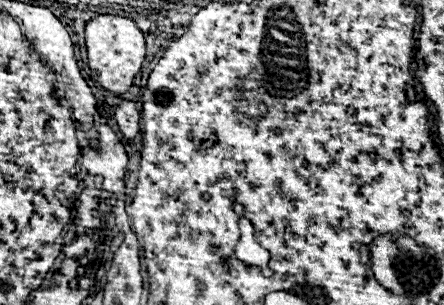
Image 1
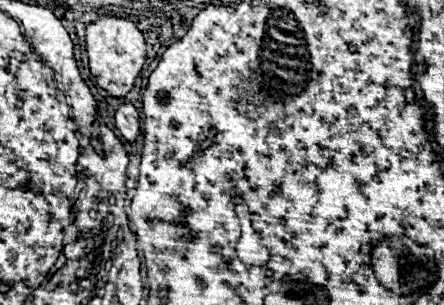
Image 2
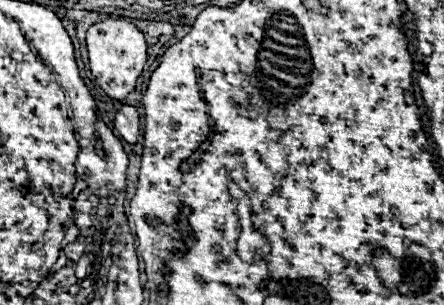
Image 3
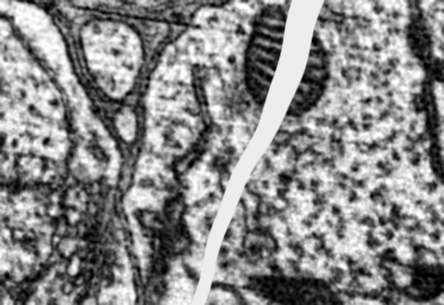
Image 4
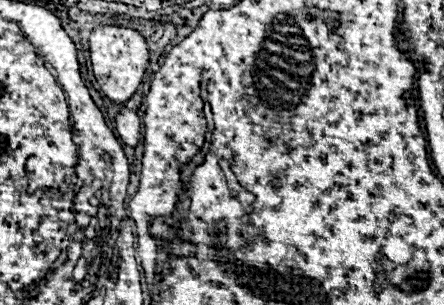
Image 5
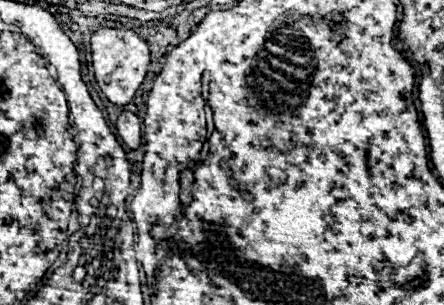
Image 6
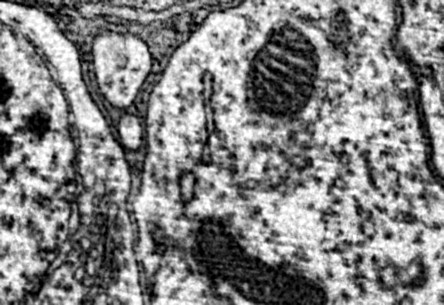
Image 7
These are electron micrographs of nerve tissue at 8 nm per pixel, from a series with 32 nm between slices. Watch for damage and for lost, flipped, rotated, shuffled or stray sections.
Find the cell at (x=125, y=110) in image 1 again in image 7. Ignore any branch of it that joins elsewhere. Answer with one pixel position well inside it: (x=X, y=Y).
(x=129, y=126)

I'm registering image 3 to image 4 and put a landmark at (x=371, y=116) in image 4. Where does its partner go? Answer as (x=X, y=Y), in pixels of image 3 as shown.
(x=361, y=112)

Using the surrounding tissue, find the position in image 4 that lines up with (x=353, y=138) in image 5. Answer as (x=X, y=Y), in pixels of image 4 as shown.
(x=360, y=141)

